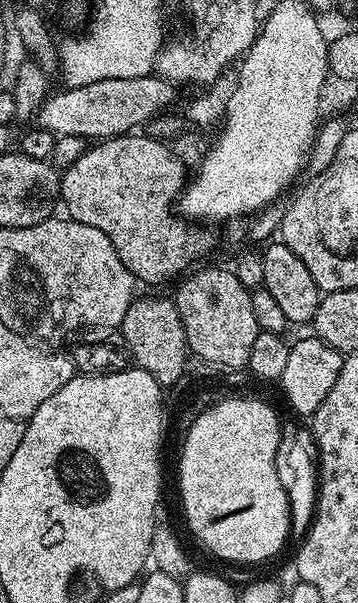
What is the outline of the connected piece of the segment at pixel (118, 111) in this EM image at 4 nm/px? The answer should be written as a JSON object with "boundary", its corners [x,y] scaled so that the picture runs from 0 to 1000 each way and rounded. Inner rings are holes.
{"boundary":[[[441,123],[397,126],[394,129],[282,129],[271,136],[249,136],[249,143],[212,146],[179,144],[176,153],[145,151],[112,176],[103,187],[106,211],[137,216],[156,229],[201,226],[226,229],[237,235],[274,235],[299,232],[310,226],[352,226],[374,221],[388,212],[447,191],[472,172],[489,166],[492,141],[455,131]]]}

